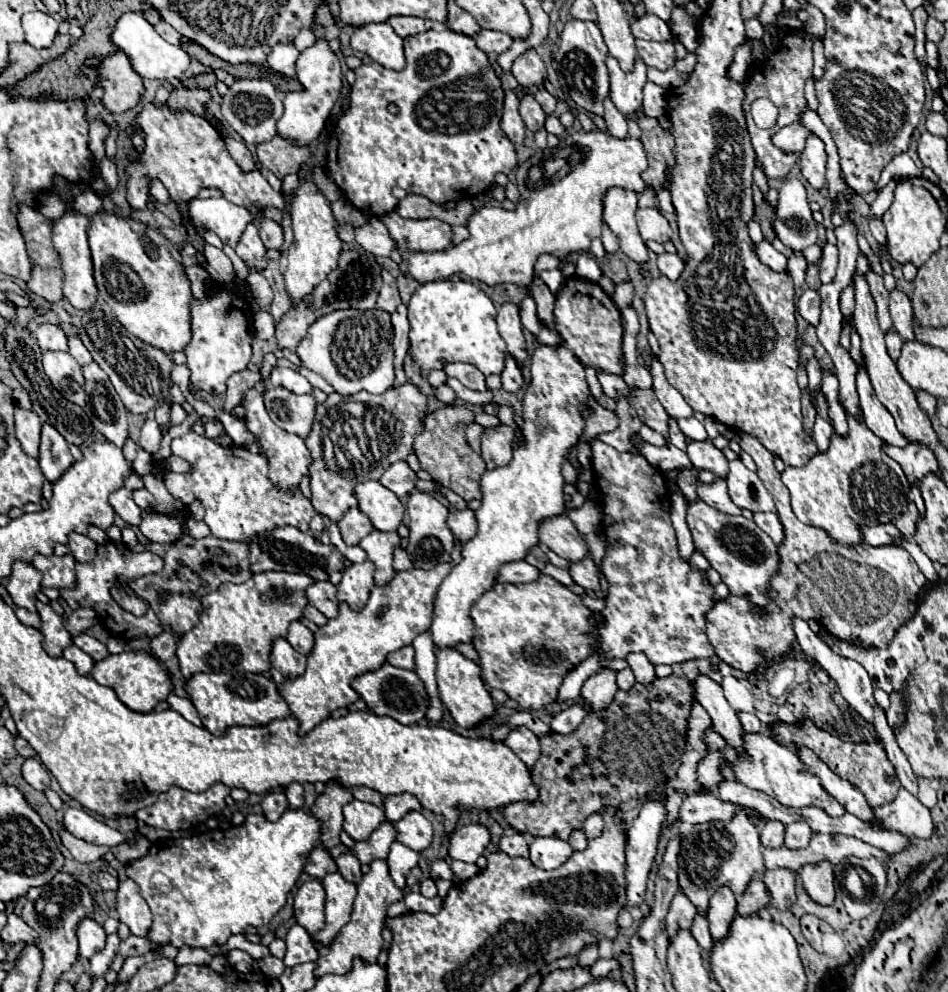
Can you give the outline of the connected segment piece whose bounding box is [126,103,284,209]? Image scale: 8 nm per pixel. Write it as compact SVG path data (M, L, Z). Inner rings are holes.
M146 103L136 119L130 123L128 137L140 129L144 133L144 147L142 151L130 149L130 163L128 163L128 203L132 209L144 209L150 199L150 183L162 181L170 193L170 199L176 203L188 203L198 195L200 189L220 189L222 195L236 203L236 205L250 205L256 203L260 207L278 207L284 209L284 199L278 191L270 187L270 183L256 171L242 171L236 161L230 157L220 133L204 119L196 117L186 109L172 111L168 105L154 105Z

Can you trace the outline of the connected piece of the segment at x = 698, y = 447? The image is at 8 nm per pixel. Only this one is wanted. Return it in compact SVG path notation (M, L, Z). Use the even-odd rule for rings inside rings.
M692 441L688 445L688 451L686 453L688 453L688 457L690 457L690 461L692 461L692 465L696 469L710 471L718 479L726 479L728 477L728 459L710 441L706 441L706 443Z

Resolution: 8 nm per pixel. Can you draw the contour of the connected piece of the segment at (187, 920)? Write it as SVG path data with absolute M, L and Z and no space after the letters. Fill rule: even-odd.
M304 807L300 811L288 809L274 823L264 815L252 813L240 827L216 829L194 837L164 839L152 843L148 855L126 865L126 875L138 883L140 893L154 915L154 923L146 937L130 935L128 939L120 941L118 955L128 959L168 943L178 949L184 945L208 949L210 945L224 945L230 935L244 933L248 927L266 925L286 905L286 897L298 881L308 853L318 847L318 833L320 821L316 821L316 817L312 817Z

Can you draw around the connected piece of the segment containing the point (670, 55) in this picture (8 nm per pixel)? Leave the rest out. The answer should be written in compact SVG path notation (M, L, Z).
M636 39L636 47L638 47L638 55L648 67L666 71L676 63L676 53L674 53L674 47L670 47L670 41Z

